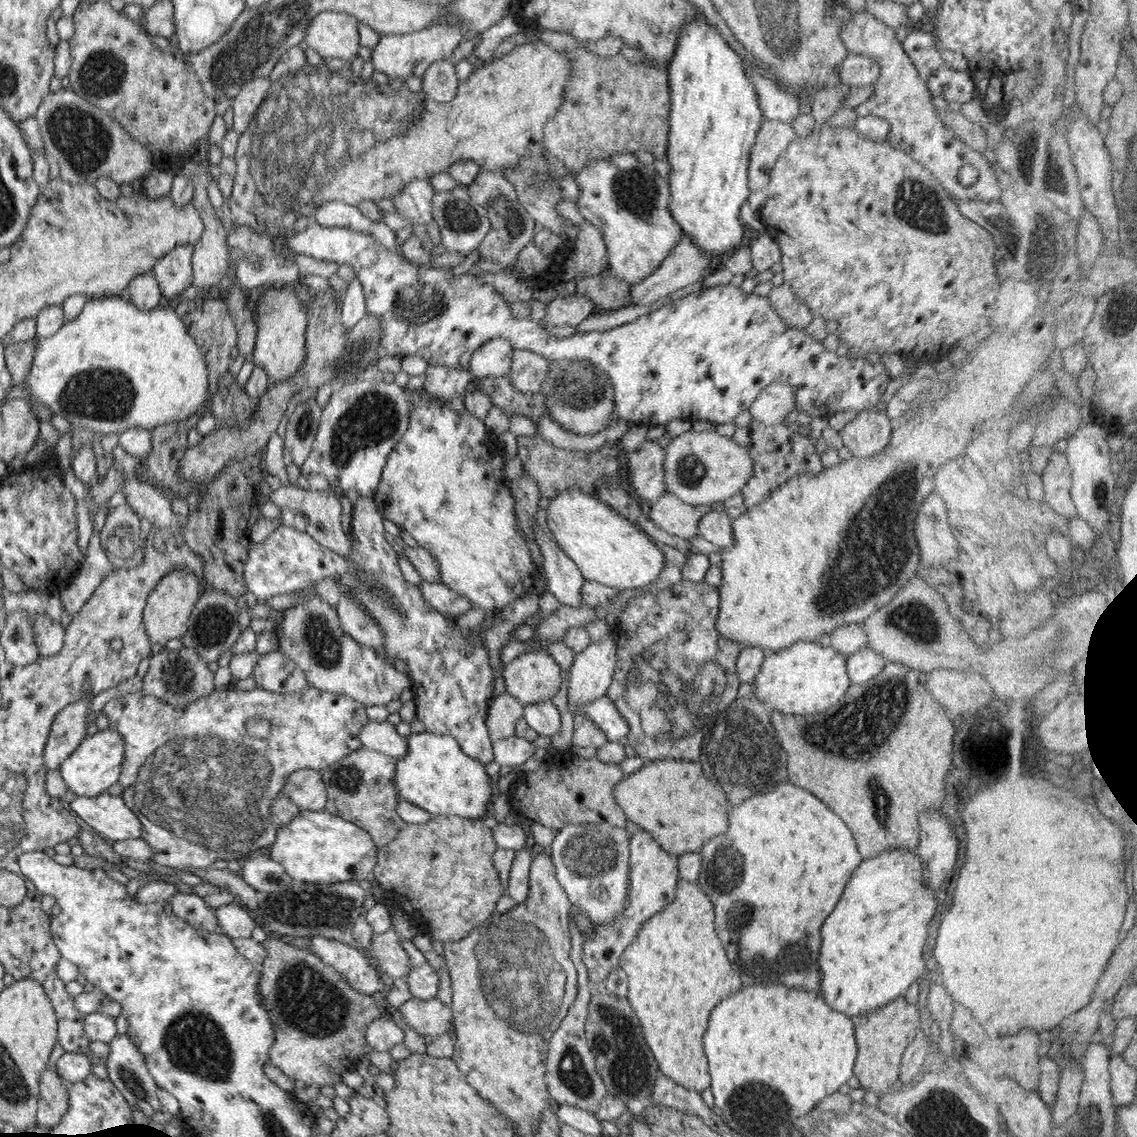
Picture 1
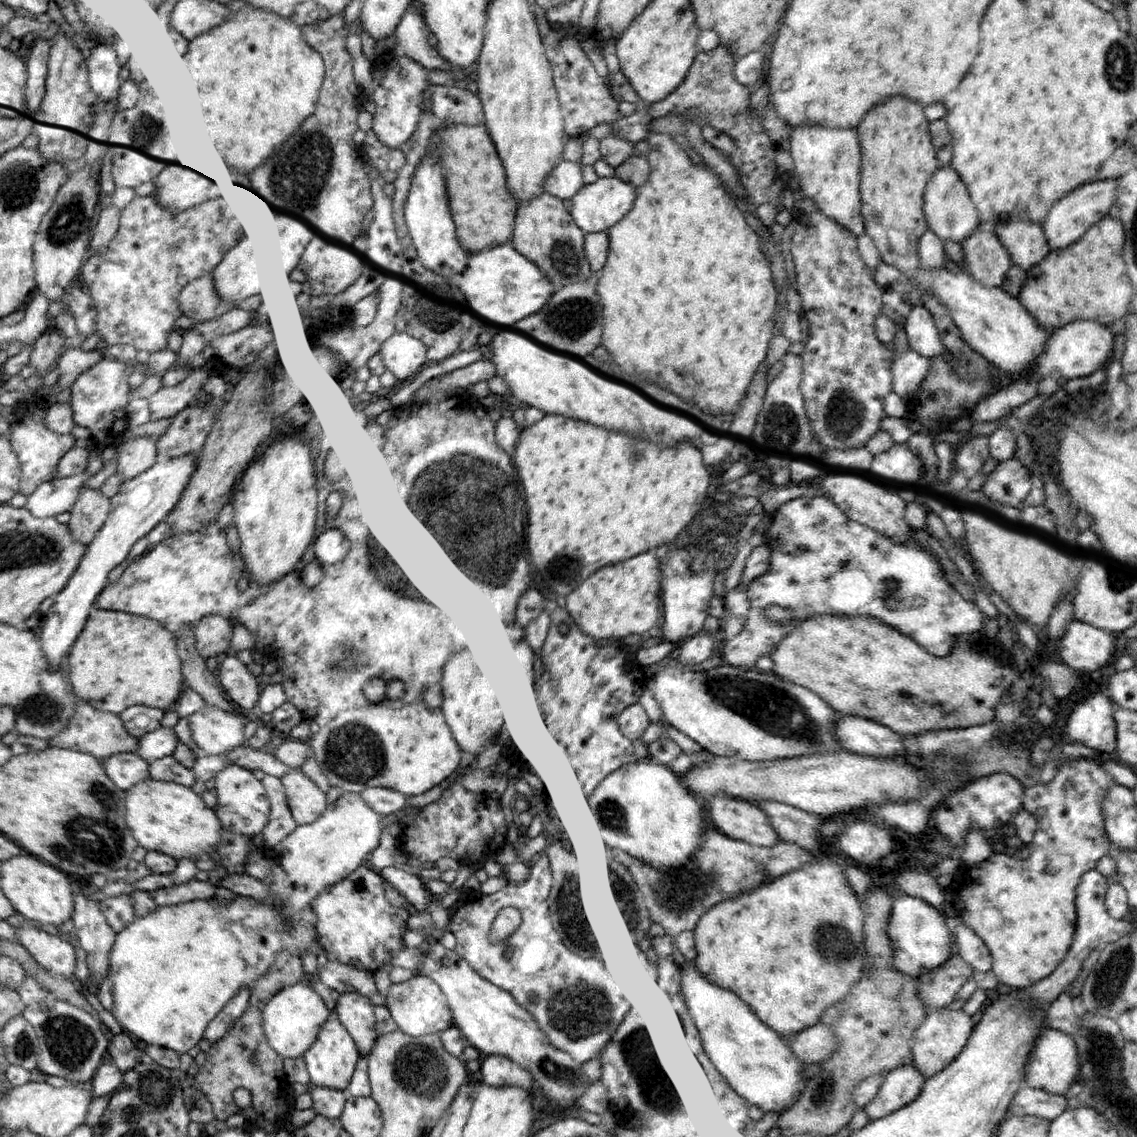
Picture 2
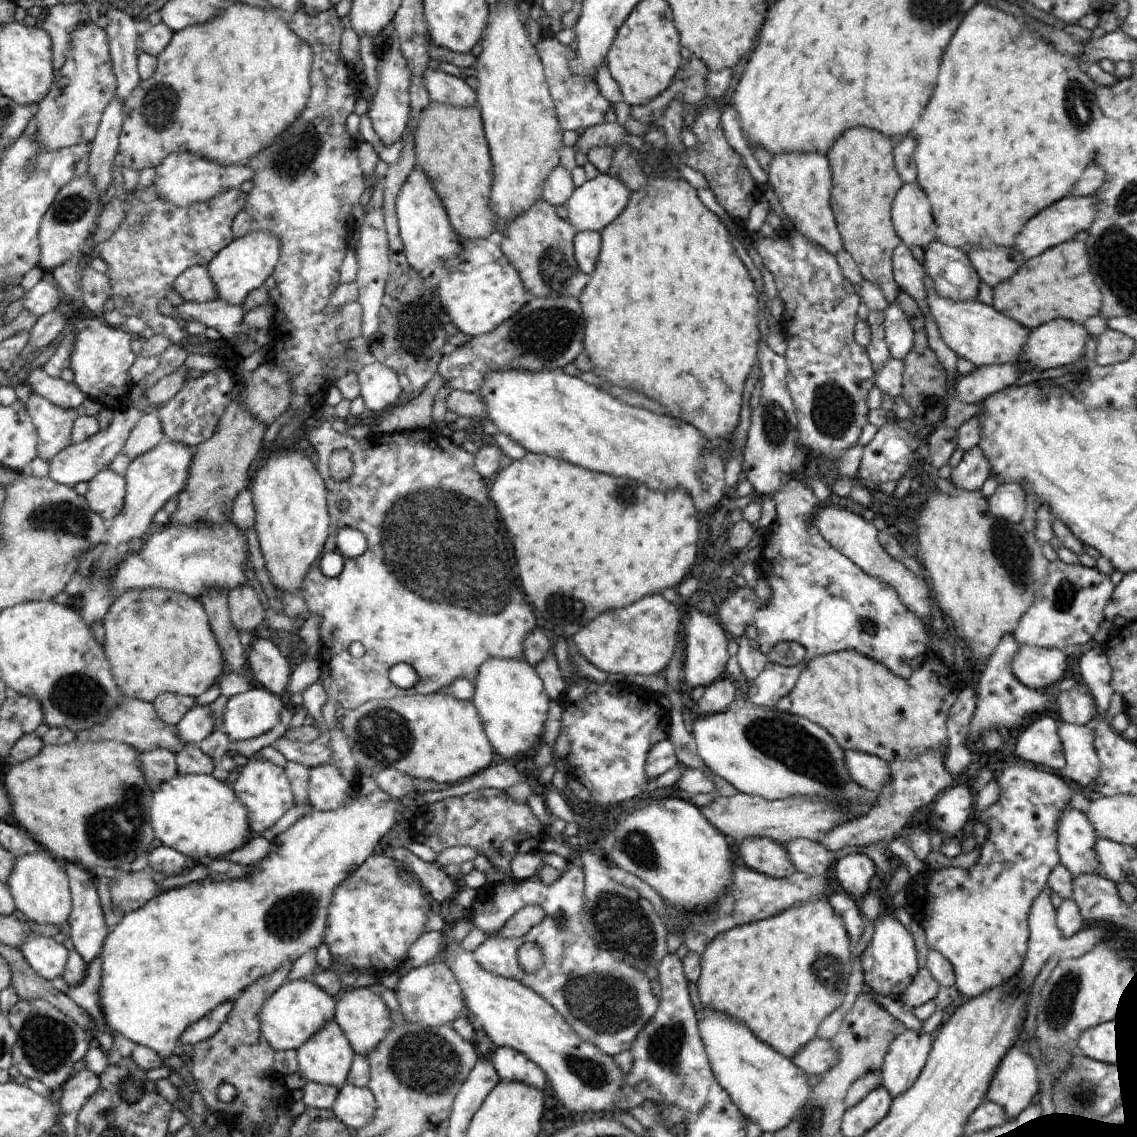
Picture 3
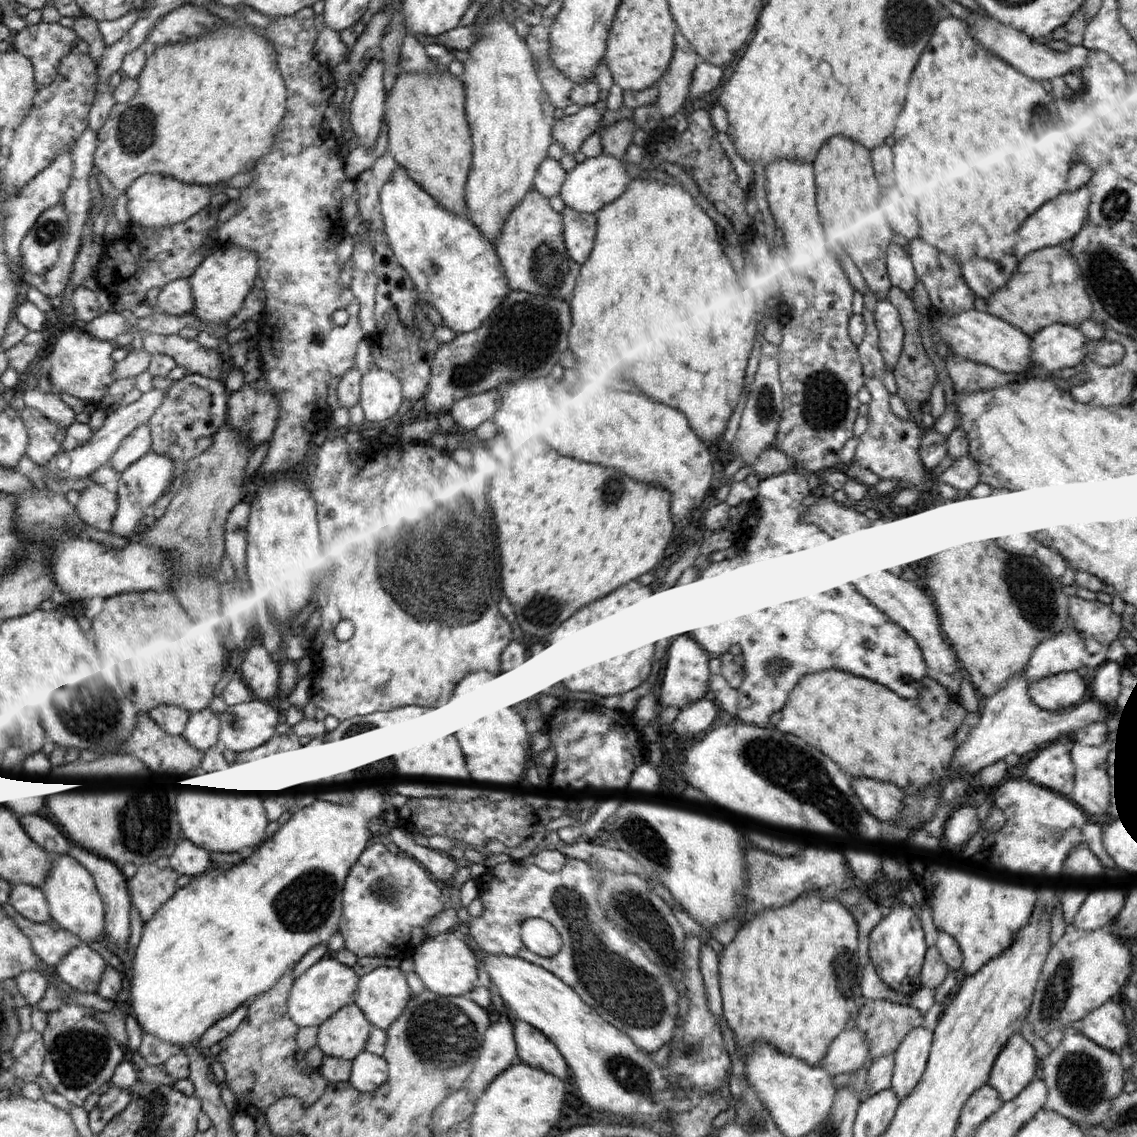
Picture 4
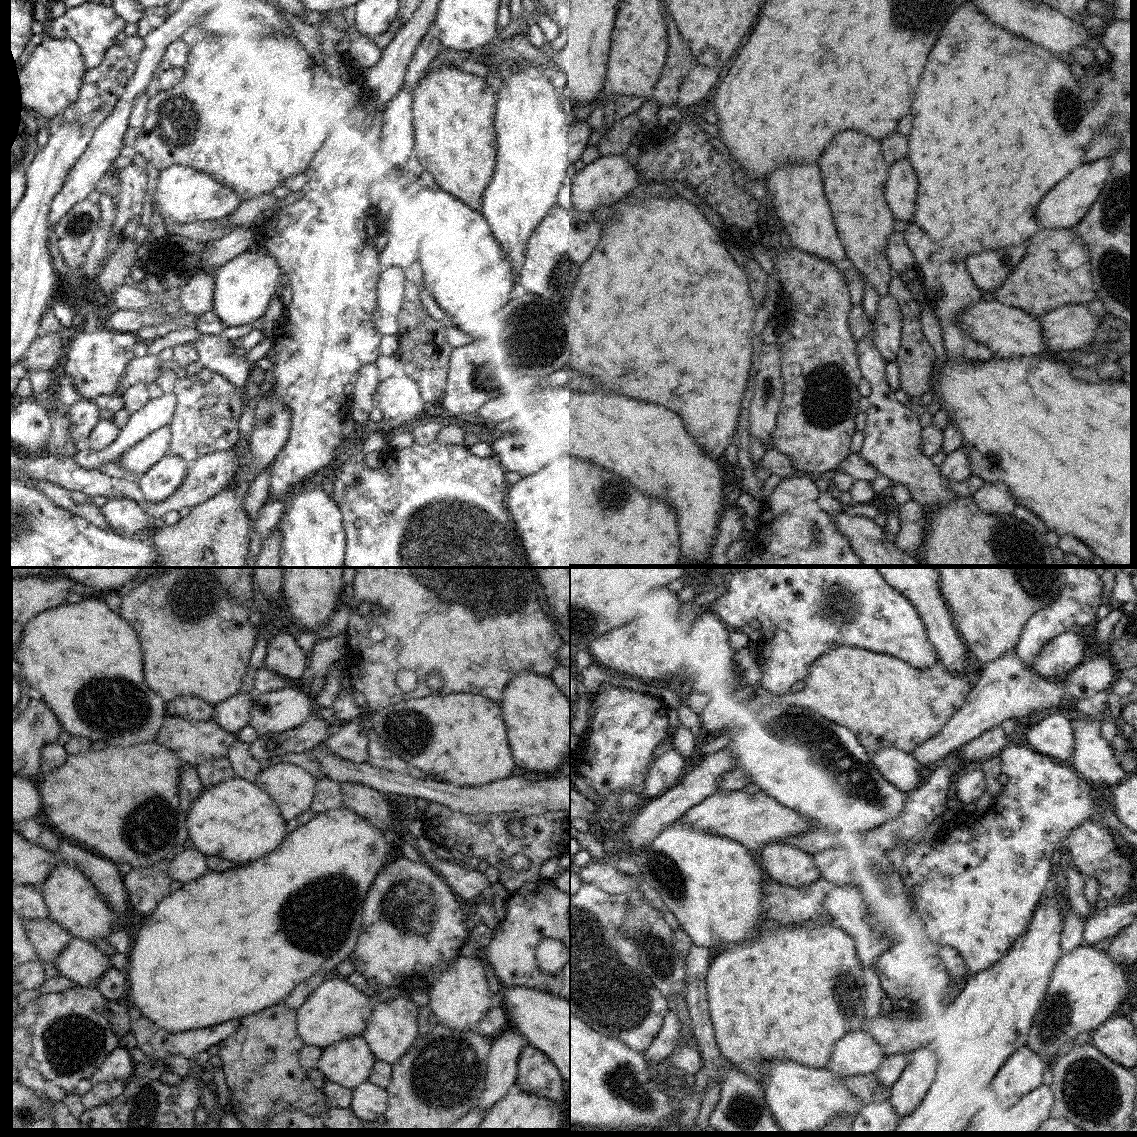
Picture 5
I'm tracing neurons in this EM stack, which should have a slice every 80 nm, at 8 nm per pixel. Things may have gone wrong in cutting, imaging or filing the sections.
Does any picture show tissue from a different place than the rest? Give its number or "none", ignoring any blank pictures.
1

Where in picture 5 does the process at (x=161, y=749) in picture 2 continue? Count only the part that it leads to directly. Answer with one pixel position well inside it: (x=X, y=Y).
(x=234, y=715)

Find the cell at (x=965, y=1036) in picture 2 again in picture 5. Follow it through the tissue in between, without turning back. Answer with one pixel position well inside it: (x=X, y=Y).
(x=907, y=1095)

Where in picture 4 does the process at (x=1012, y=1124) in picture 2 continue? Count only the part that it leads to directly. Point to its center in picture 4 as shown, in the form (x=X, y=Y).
(x=991, y=1136)

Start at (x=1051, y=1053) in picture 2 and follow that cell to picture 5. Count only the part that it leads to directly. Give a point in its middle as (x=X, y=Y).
(x=1024, y=1072)

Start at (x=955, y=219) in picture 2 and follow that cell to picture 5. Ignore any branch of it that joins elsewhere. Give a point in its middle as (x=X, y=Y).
(x=902, y=185)

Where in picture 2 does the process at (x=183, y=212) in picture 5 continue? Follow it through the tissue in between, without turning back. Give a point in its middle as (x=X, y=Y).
(x=187, y=184)

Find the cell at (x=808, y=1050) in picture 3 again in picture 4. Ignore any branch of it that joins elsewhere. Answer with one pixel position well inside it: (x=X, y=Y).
(x=850, y=1051)

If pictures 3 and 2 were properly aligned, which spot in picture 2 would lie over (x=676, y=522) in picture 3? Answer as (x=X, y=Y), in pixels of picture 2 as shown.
(x=682, y=485)

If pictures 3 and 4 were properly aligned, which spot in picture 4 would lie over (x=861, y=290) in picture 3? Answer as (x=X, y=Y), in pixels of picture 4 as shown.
(x=853, y=285)

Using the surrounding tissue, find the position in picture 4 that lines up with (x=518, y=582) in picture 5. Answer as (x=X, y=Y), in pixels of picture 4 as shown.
(x=482, y=591)

